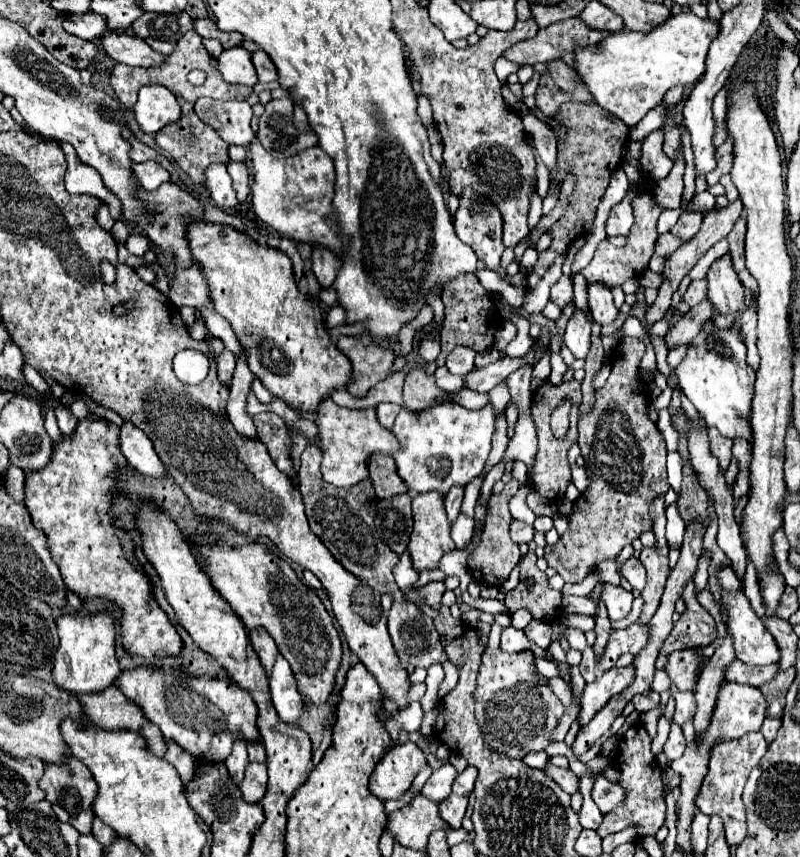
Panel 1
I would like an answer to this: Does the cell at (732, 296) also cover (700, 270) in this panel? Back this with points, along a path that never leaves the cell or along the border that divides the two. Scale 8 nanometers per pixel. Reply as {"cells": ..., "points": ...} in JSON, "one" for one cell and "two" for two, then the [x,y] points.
{"cells":"two","points":[[706,279],[707,271],[709,271],[713,261],[728,252]]}

